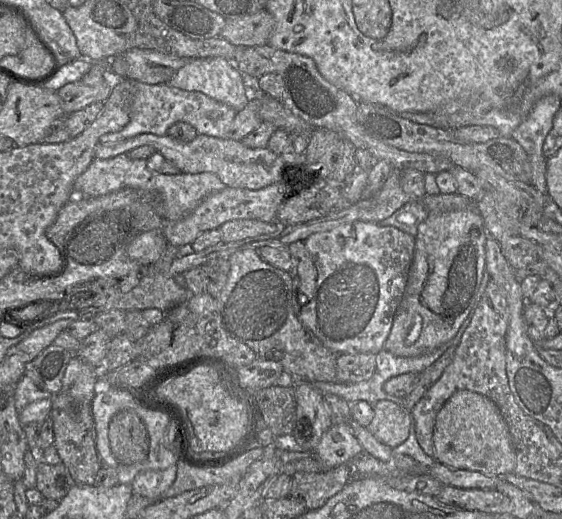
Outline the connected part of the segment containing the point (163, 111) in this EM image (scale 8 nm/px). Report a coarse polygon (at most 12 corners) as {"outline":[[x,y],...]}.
{"outline":[[134,82],[128,123],[99,138],[164,136],[176,122],[226,139],[236,110],[198,91]]}

